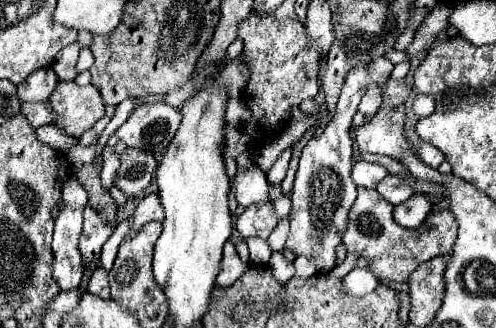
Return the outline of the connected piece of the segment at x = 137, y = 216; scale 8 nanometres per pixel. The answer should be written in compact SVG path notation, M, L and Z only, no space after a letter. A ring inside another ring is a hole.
M150 194L145 197L136 207L134 211L134 223L130 227L130 233L136 233L144 223L149 221L164 220L164 210L157 194Z

